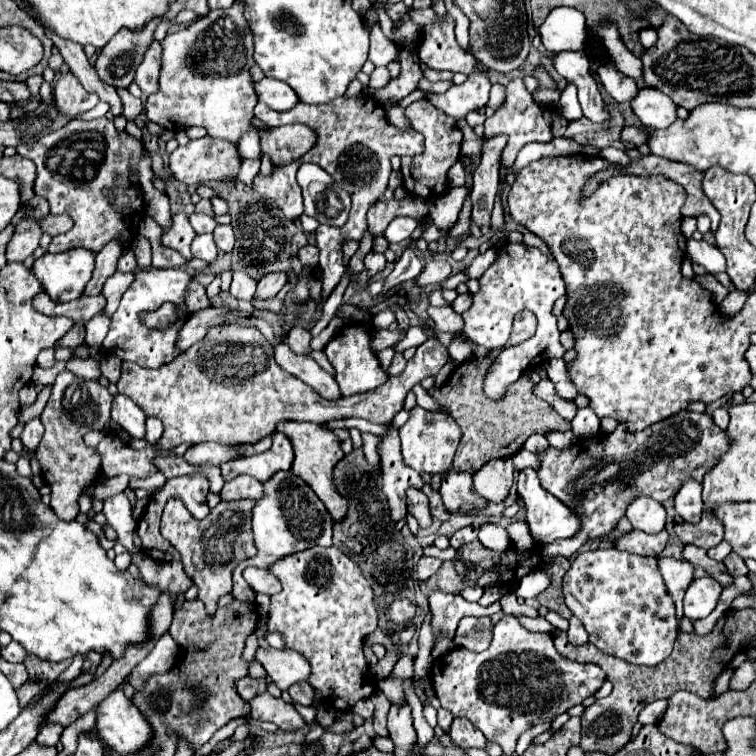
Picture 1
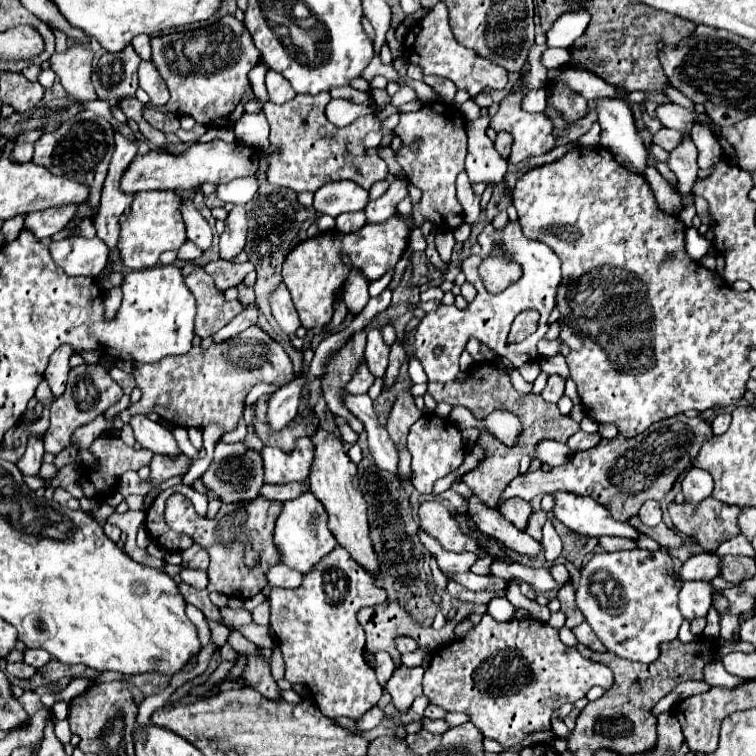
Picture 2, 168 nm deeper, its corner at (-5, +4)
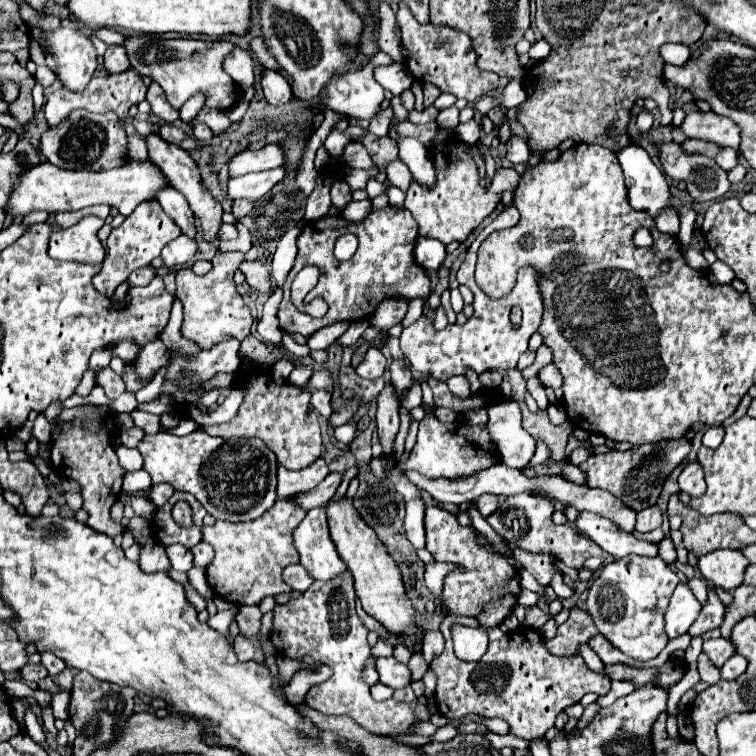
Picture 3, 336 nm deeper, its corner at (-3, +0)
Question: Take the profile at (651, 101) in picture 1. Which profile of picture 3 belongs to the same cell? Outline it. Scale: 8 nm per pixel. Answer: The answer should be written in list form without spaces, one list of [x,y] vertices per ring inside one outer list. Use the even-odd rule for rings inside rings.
[[[693,110],[687,114],[685,122],[681,124],[681,130],[687,138],[699,138],[707,142],[715,142],[719,146],[729,146],[733,150],[739,150],[739,128],[733,120],[711,112],[699,112]]]

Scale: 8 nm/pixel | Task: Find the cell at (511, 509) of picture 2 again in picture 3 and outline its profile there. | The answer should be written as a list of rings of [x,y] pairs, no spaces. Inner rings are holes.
[[[529,492],[523,494],[515,494],[515,496],[507,496],[505,504],[501,504],[501,508],[497,508],[497,512],[493,512],[487,522],[511,544],[517,544],[521,550],[531,552],[531,554],[551,554],[557,560],[561,560],[565,566],[581,570],[583,562],[591,556],[601,556],[607,558],[607,552],[603,548],[597,548],[597,544],[593,544],[593,540],[589,540],[587,536],[581,536],[577,532],[577,528],[573,528],[571,524],[565,526],[557,526],[553,524],[551,516],[555,510],[555,502],[549,496],[535,496]]]

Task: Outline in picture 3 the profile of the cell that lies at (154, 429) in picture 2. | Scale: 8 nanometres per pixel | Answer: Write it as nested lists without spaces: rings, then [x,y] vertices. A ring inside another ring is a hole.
[[[199,430],[179,438],[169,432],[159,432],[153,436],[147,434],[139,442],[137,448],[145,462],[143,470],[149,472],[153,484],[167,482],[175,490],[193,494],[201,502],[201,506],[217,520],[227,520],[227,522],[255,520],[263,512],[267,512],[277,500],[277,494],[275,494],[275,490],[277,490],[277,458],[259,438],[213,438]]]

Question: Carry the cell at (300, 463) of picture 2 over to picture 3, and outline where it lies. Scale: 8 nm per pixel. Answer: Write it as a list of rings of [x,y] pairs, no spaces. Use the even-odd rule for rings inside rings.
[[[319,458],[313,466],[305,470],[287,470],[279,466],[279,486],[277,486],[277,496],[279,498],[293,498],[297,494],[313,490],[325,476],[329,474],[329,468],[323,458]]]

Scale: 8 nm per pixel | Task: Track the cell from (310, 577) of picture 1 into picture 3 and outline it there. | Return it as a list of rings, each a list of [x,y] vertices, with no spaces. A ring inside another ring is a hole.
[[[349,572],[341,574],[335,580],[329,582],[313,582],[307,592],[303,592],[301,598],[291,600],[289,604],[275,606],[275,618],[273,618],[273,630],[271,630],[271,642],[277,646],[277,650],[283,656],[289,656],[293,660],[301,660],[303,656],[311,656],[317,664],[327,664],[333,670],[333,676],[323,682],[321,686],[315,686],[307,692],[305,696],[305,704],[319,710],[321,714],[329,714],[329,716],[351,716],[355,718],[363,728],[369,728],[375,734],[383,734],[383,736],[401,736],[401,734],[411,734],[413,724],[417,722],[417,716],[413,712],[413,708],[405,702],[397,702],[395,698],[377,702],[373,700],[371,692],[369,692],[369,684],[363,680],[363,668],[371,658],[371,646],[367,642],[367,634],[369,630],[365,628],[365,624],[359,620],[357,612],[355,612],[355,590],[353,590],[353,576]]]

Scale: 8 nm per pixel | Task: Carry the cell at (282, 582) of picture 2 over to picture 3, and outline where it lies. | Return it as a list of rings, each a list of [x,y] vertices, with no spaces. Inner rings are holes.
[[[301,564],[287,566],[283,570],[283,578],[293,590],[299,590],[299,592],[305,592],[313,584],[313,578],[309,576],[309,572],[305,572],[305,568],[301,568]]]

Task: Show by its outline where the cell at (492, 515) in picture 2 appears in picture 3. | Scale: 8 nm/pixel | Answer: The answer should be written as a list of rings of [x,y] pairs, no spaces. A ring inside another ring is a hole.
[[[509,544],[509,548],[513,550],[515,558],[523,564],[523,568],[529,570],[539,584],[551,586],[551,580],[553,580],[553,576],[555,576],[555,572],[557,572],[553,556],[549,556],[549,554],[529,554],[529,552],[519,550],[519,548],[513,546],[513,544]]]

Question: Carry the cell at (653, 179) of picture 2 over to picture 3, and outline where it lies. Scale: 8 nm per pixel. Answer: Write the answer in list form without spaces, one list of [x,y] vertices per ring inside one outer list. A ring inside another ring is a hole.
[[[665,210],[661,216],[655,218],[655,224],[661,232],[667,232],[671,236],[679,234],[679,216],[675,214],[675,210]]]

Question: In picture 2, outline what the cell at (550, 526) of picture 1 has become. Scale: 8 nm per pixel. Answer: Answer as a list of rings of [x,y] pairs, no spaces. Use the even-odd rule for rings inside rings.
[[[553,492],[555,506],[553,516],[565,524],[571,532],[581,536],[625,536],[637,540],[637,532],[627,522],[617,522],[609,512],[589,496],[577,496],[571,492]]]

